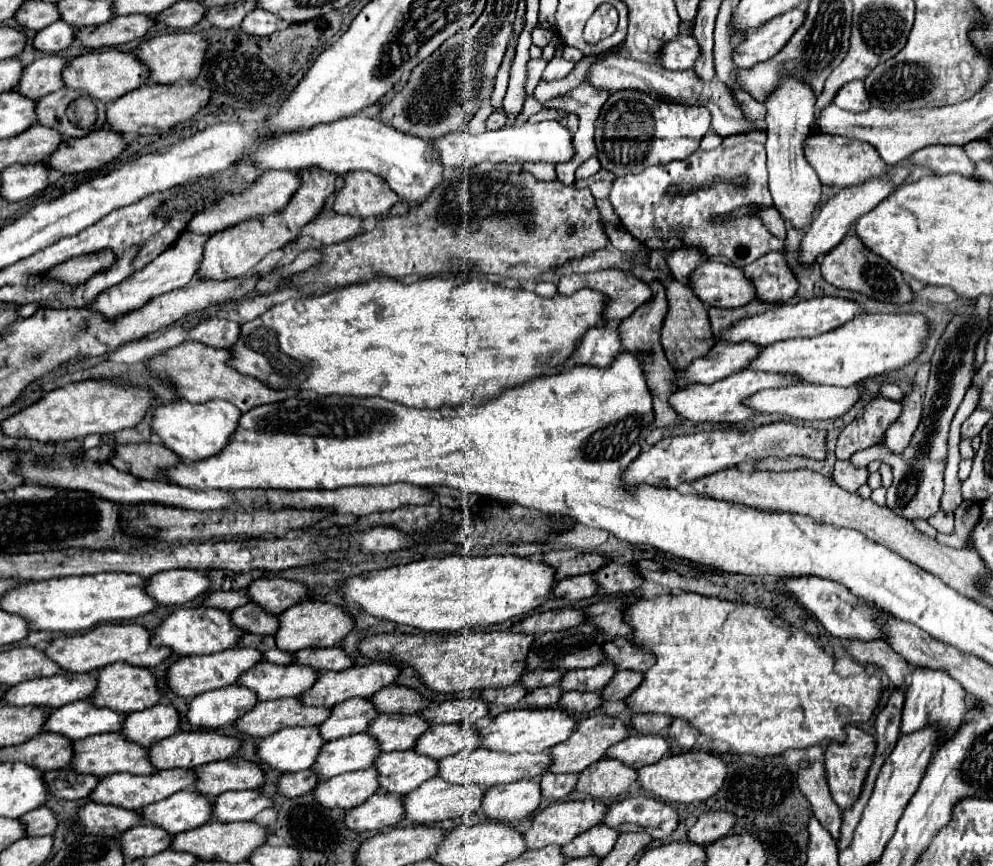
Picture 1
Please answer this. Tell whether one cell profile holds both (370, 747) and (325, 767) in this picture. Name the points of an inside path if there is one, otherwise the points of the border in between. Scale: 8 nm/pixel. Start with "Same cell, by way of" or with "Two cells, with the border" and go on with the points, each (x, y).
Same cell, by way of (349, 765)

